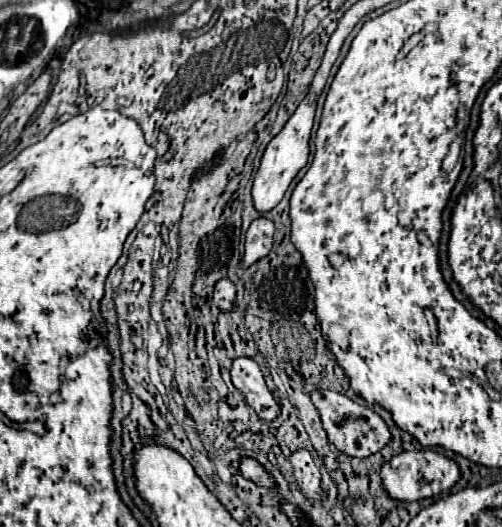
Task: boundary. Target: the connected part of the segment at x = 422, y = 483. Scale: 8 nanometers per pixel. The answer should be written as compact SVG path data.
M422 449L416 453L394 455L390 461L382 465L380 479L388 497L398 501L418 501L418 499L428 499L432 495L440 495L448 491L460 479L460 469L452 459L438 455L430 449Z

